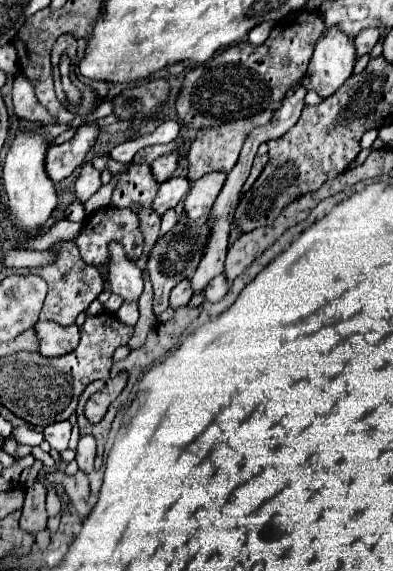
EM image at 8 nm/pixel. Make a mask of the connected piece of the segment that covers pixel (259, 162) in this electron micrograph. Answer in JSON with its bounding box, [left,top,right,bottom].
[244,156,268,192]

